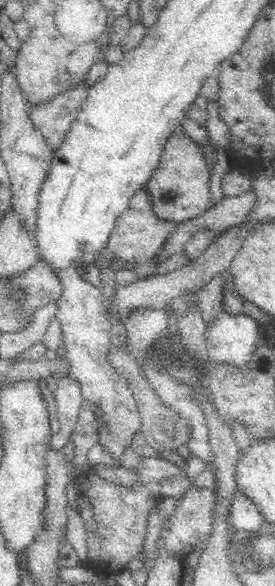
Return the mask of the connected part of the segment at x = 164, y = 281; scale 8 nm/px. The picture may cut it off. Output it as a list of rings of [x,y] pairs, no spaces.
[[[236,226],[229,228],[222,236],[219,236],[214,242],[208,245],[208,248],[202,255],[190,260],[187,265],[165,273],[165,275],[153,275],[143,279],[135,279],[131,283],[121,285],[116,281],[113,294],[105,300],[103,298],[103,307],[101,314],[106,321],[110,323],[119,323],[126,326],[131,315],[137,310],[164,310],[171,305],[173,301],[181,299],[184,296],[190,296],[203,288],[213,276],[226,268],[230,268],[232,259],[241,249],[242,241],[247,237]]]

